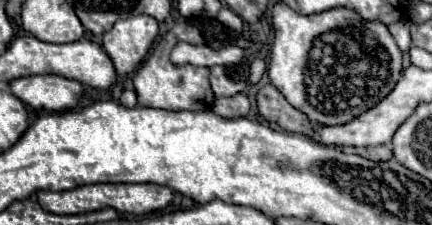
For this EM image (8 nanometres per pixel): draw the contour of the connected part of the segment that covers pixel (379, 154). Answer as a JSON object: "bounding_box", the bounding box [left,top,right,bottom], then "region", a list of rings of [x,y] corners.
{"bounding_box":[352,145,392,161],"region":[[[378,145],[378,147],[362,147],[362,149],[352,149],[352,153],[358,153],[370,161],[388,161],[392,157],[392,151],[390,147],[384,147],[384,145]]]}

